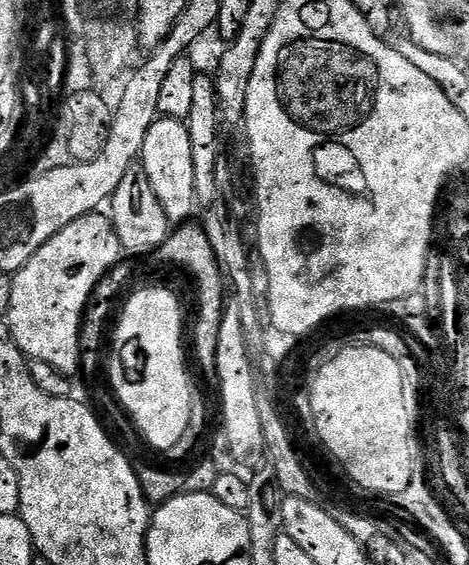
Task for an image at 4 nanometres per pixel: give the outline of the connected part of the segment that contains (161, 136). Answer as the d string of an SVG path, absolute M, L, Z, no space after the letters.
M164 116L154 120L152 127L148 127L148 135L144 135L140 168L148 175L148 183L152 183L152 191L156 191L156 199L160 199L166 218L171 223L189 222L200 202L194 190L196 170L192 167L192 139L188 139L185 121Z

